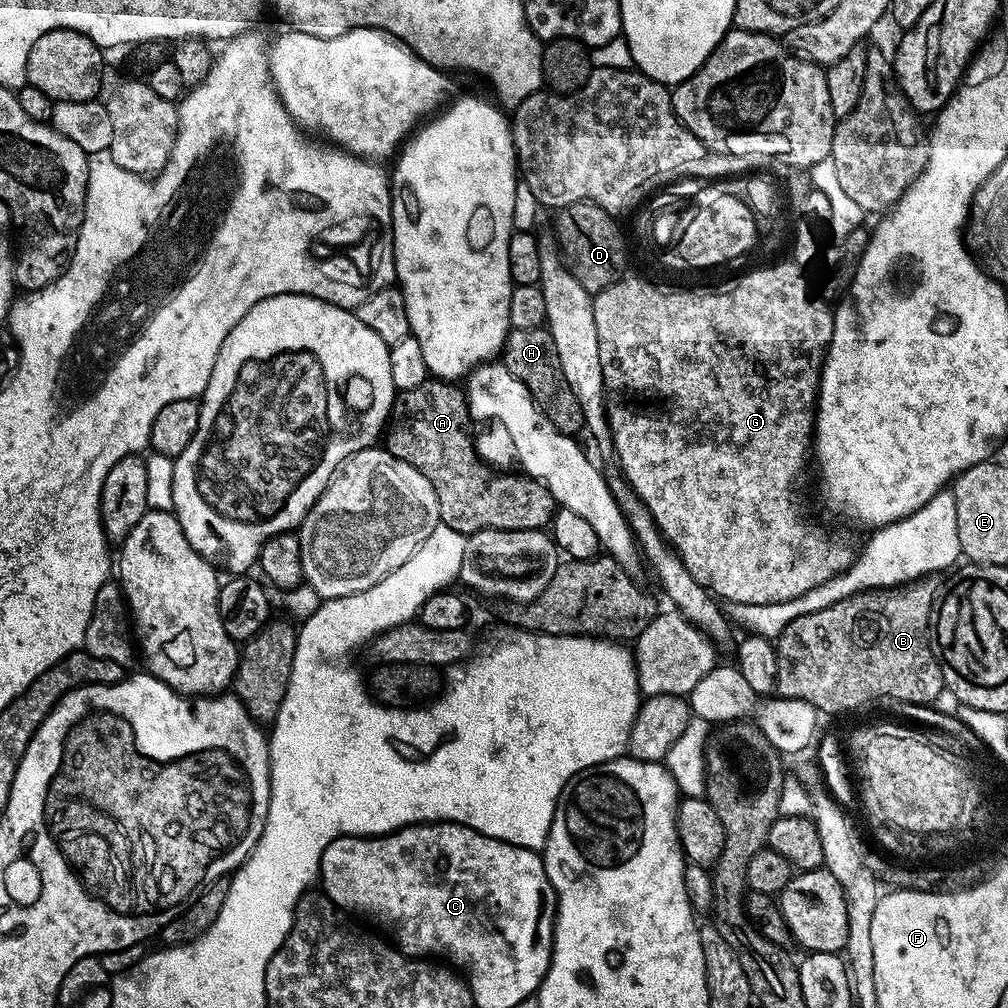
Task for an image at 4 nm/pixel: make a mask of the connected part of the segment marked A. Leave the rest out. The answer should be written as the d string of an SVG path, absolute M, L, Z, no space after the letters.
M429 378L422 382L422 386L414 386L414 390L397 392L382 433L382 444L390 455L414 466L414 470L418 470L418 474L422 474L422 478L434 486L440 523L452 530L469 534L487 528L503 528L527 534L531 528L547 529L558 507L550 490L546 490L542 482L527 474L515 476L512 470L500 470L494 474L493 469L476 452L473 433L468 433L468 420L470 409L465 389L456 382Z

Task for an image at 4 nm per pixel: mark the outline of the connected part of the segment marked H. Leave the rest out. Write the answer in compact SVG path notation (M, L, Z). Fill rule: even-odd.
M547 327L534 330L518 330L512 328L504 340L502 362L526 390L534 398L540 412L554 422L554 426L562 434L570 437L584 428L584 411L578 406L578 398L574 398L574 390L570 390L570 382L566 382L566 374L562 374L562 366L558 362L558 350L554 346L554 338L548 333Z

